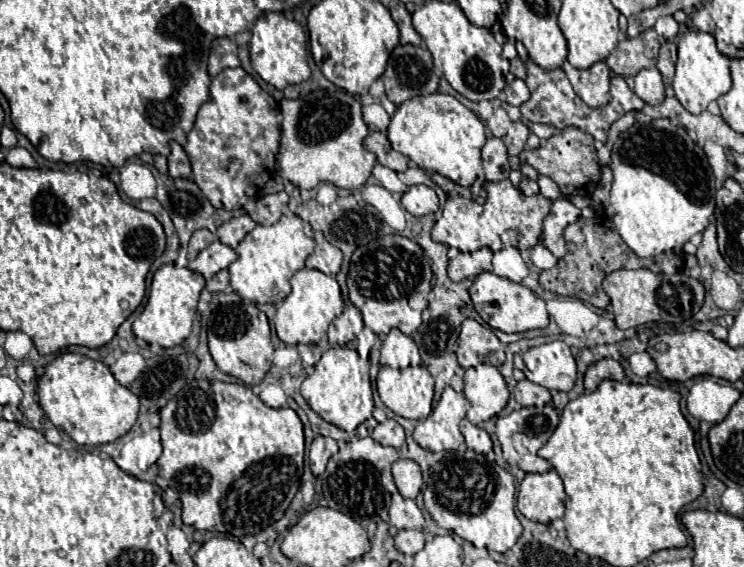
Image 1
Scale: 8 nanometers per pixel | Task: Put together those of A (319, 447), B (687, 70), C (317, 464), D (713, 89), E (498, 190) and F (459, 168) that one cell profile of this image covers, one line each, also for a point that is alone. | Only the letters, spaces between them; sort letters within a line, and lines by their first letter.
A C
B D
E
F

